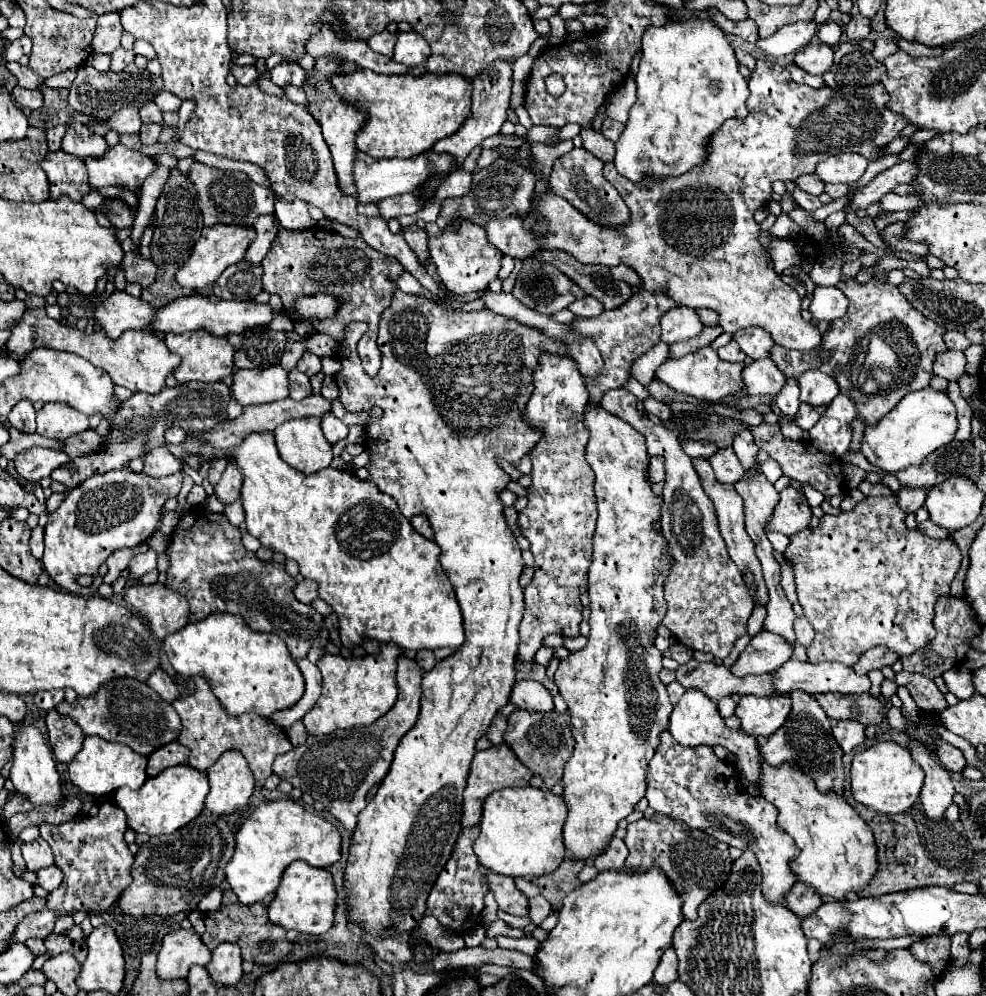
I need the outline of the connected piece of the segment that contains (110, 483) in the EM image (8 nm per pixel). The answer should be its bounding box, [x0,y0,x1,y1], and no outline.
[45,468,181,596]

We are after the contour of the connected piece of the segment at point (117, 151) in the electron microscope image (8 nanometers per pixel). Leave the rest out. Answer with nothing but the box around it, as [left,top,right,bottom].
[85,144,157,192]

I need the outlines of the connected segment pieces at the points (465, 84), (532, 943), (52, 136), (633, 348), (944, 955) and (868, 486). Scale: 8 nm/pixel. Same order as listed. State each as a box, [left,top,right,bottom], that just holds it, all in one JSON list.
[[331,70,471,160],[497,936,539,956],[47,126,65,150],[571,290,677,402],[909,936,951,978],[859,482,893,496]]

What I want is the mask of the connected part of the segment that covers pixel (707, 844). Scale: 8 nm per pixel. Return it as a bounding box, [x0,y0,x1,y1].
[625,814,733,920]

